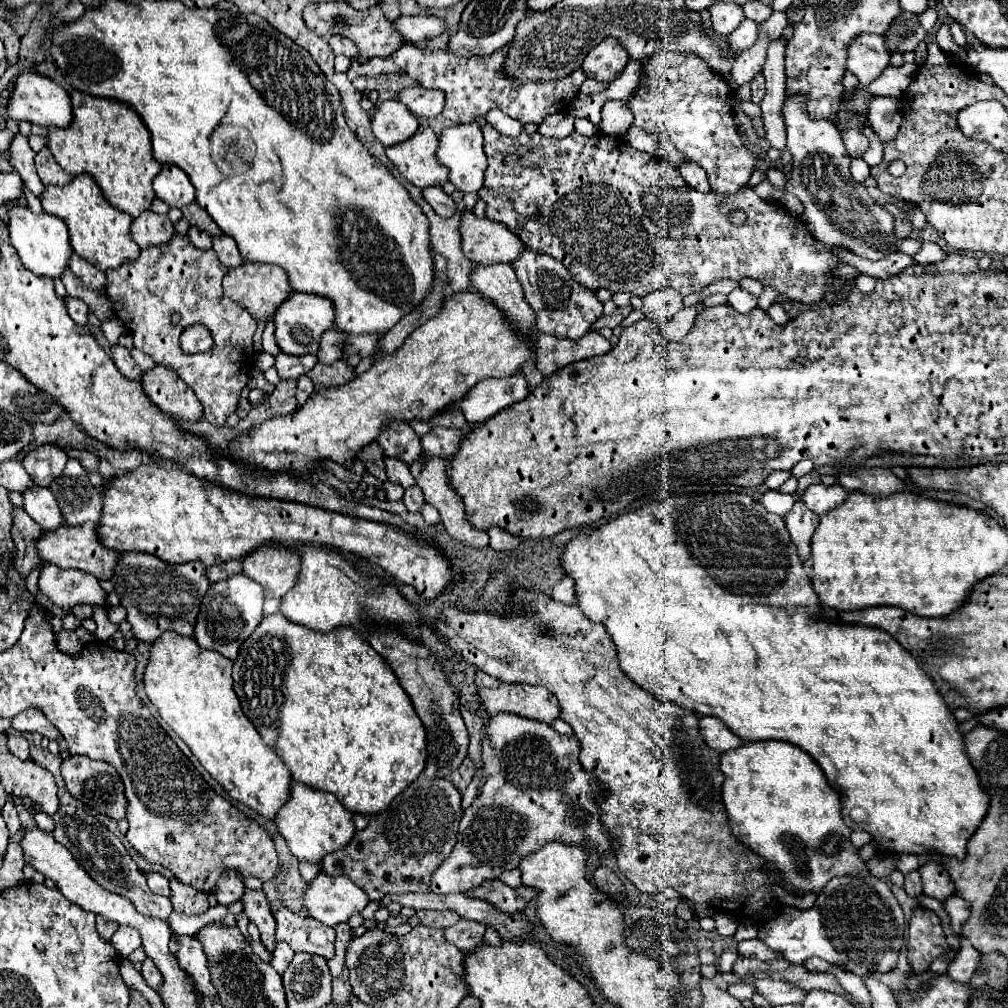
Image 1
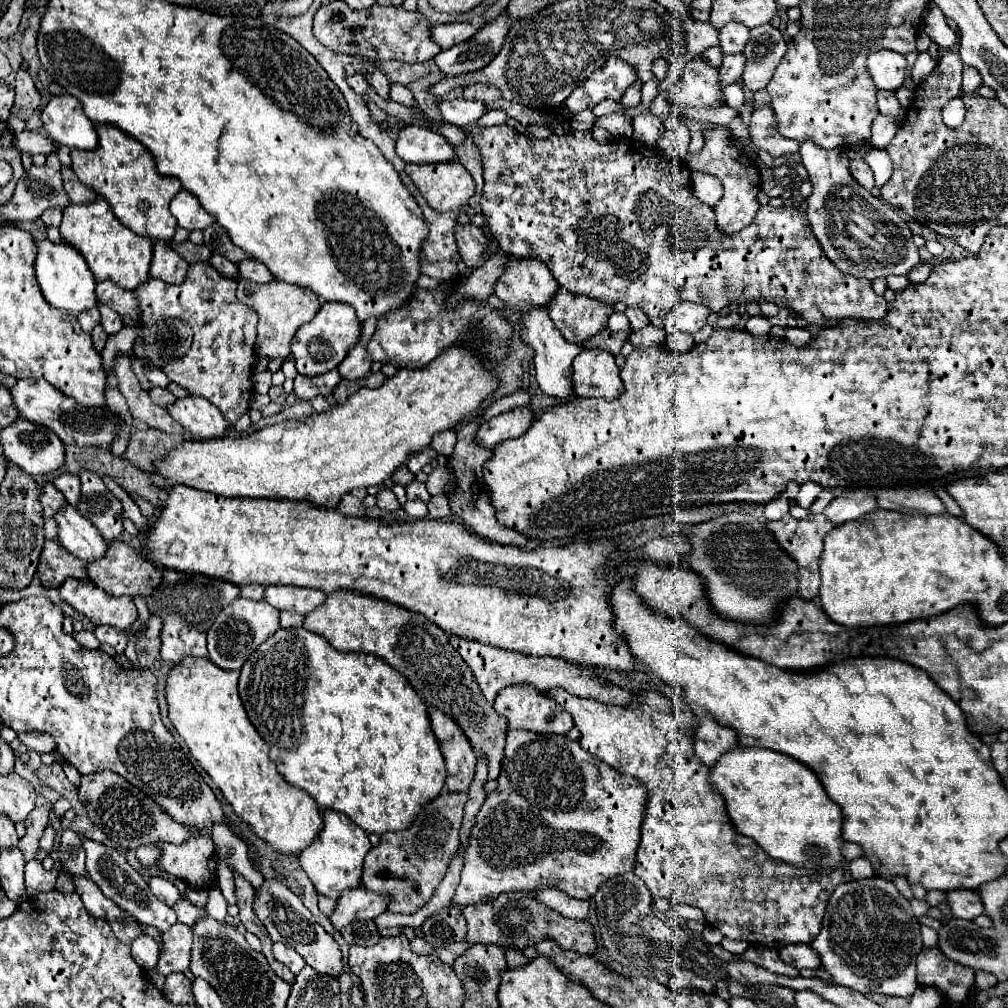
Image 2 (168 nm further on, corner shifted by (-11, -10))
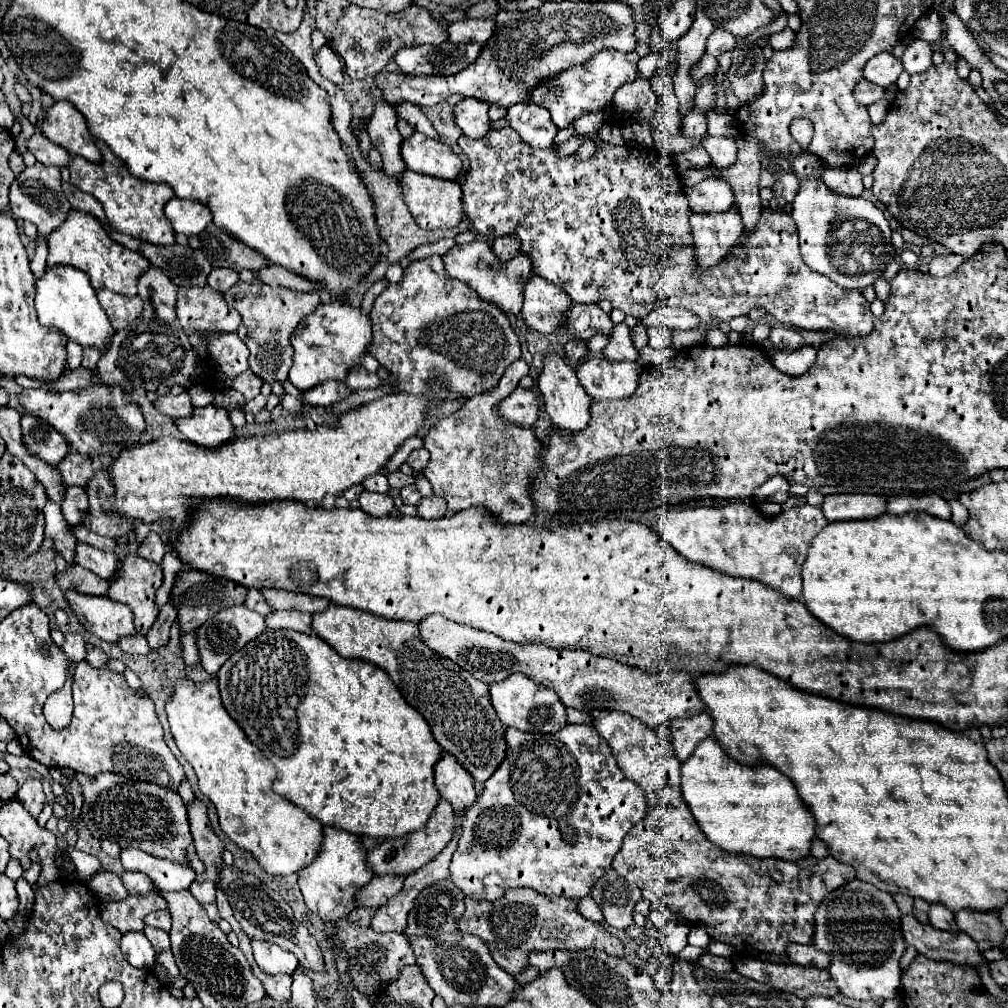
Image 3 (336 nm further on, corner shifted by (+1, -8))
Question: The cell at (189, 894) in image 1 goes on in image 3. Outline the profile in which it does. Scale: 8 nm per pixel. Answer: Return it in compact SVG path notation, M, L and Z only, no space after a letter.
M129 895L125 901L103 901L101 903L101 919L121 933L143 931L143 917L153 911L167 911L165 899L157 895Z

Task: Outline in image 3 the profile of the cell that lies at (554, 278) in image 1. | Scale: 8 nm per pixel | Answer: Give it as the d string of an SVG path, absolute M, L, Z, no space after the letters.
M571 303L561 329L575 339L587 341L597 333L611 333L613 323L609 315L595 303L593 305L591 303L589 305Z

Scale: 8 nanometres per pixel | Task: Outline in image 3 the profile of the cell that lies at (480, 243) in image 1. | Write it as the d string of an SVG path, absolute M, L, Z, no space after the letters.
M533 275L523 287L523 309L521 315L529 329L539 333L551 333L561 327L563 315L569 309L571 299L561 287L547 283L547 279Z

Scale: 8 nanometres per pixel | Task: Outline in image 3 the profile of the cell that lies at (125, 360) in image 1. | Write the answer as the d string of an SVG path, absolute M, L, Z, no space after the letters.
M167 393L155 401L155 409L163 415L169 415L171 419L177 419L177 417L191 415L193 405L191 405L191 399L187 393L181 393L181 395Z

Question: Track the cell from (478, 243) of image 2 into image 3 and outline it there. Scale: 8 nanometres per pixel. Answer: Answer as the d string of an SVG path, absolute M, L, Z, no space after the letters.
M471 241L465 245L455 245L443 255L445 271L455 277L465 281L471 289L477 291L479 297L485 301L497 305L505 313L519 313L523 305L523 285L531 277L531 261L527 255L517 255L515 259L507 263L499 263L497 257L493 255L491 247L487 241Z

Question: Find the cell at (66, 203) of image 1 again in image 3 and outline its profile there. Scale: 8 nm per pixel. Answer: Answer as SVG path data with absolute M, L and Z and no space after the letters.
M71 209L67 219L49 235L49 257L47 257L47 263L49 265L71 265L71 267L77 267L81 271L85 271L91 279L91 285L95 291L99 291L101 287L113 291L113 293L119 293L119 295L137 295L137 277L149 267L147 263L147 257L145 255L139 255L127 247L123 247L121 243L115 243L109 235L109 231L105 229L105 225L101 221L95 221L95 215L91 213L83 213L83 211L75 211Z

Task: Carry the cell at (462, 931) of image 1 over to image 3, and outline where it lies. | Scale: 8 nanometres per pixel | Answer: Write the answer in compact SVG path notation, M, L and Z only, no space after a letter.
M339 919L337 939L351 961L349 975L353 977L355 987L367 997L373 997L383 983L397 979L401 967L415 963L415 953L411 951L411 943L405 933L375 933L371 931L371 927L357 927L353 923L347 923L345 919Z

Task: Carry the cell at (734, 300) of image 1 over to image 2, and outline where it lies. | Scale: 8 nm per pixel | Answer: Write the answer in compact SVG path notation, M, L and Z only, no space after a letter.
M751 317L747 321L747 331L753 335L767 335L769 329L771 329L771 325L769 325L767 317Z

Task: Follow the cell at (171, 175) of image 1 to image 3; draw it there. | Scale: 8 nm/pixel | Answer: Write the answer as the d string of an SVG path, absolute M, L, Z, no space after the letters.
M173 197L165 205L165 215L171 221L173 229L183 235L199 235L213 219L211 211L205 205L179 197Z

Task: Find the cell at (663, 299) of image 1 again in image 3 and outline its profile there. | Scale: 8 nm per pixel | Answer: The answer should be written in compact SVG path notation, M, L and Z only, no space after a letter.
M659 307L651 311L643 321L645 327L667 327L667 329L695 329L699 325L699 317L683 307Z

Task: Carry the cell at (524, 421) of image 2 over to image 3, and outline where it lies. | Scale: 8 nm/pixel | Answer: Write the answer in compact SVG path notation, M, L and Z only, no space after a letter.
M517 387L511 393L511 397L505 397L503 403L499 403L497 407L499 417L525 429L533 427L533 423L537 421L537 411L539 411L537 395L531 389L521 389L521 387Z

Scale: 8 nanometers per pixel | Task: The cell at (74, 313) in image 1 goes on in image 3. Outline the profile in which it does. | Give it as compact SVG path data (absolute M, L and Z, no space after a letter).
M85 347L85 349L83 349L83 363L81 363L81 365L87 367L87 369L95 369L99 357L101 357L99 351L95 351L93 347Z

